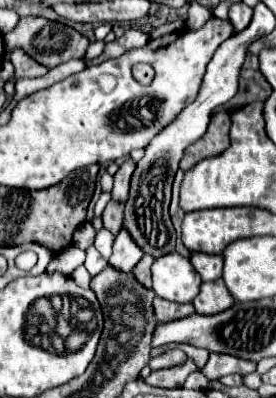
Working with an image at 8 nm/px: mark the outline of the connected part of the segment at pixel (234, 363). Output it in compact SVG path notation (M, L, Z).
M211 353L207 365L201 369L201 373L207 379L221 379L221 377L231 375L231 373L247 375L247 373L253 373L253 369L255 369L255 363L251 363L251 361L231 357L225 353Z

